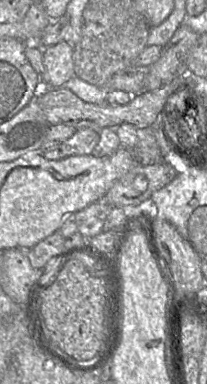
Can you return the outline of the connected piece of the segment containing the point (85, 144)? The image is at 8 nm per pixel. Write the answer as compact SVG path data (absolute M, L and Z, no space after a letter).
M91 128L77 129L73 136L42 155L46 160L53 161L70 156L92 155L100 138L99 131Z

